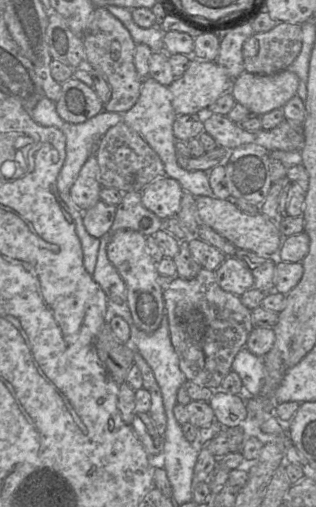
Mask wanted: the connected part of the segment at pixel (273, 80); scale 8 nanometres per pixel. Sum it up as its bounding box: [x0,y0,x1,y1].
[230,69,298,115]

